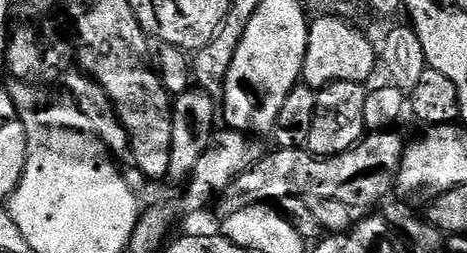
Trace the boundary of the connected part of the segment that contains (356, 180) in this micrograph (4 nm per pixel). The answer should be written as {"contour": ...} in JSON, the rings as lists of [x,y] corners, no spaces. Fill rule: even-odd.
{"contour":[[[397,129],[374,130],[366,134],[365,138],[359,140],[354,147],[347,149],[338,155],[313,155],[307,149],[300,147],[277,147],[276,149],[266,150],[263,158],[251,169],[239,173],[235,181],[216,200],[215,207],[221,210],[222,216],[231,213],[239,213],[239,209],[247,209],[251,205],[267,203],[276,204],[283,197],[295,197],[306,201],[313,199],[326,199],[327,202],[342,203],[337,204],[345,207],[369,207],[372,203],[377,203],[389,190],[394,190],[397,182],[397,171],[401,168],[401,158],[407,146],[407,139],[397,132]]]}

